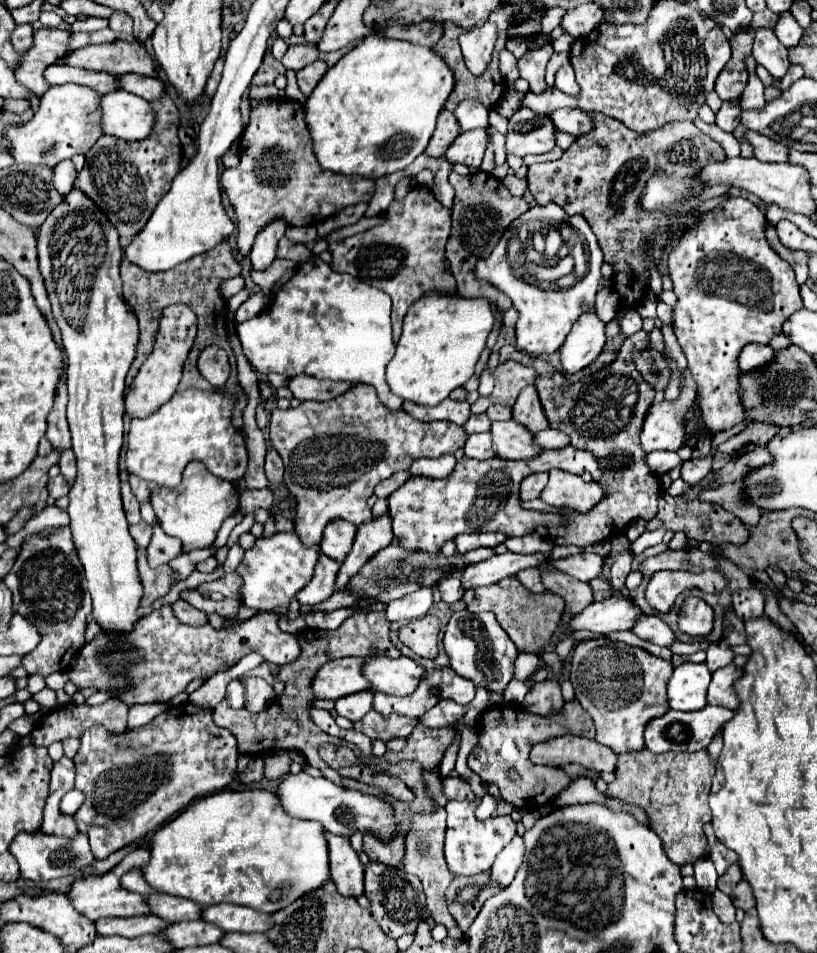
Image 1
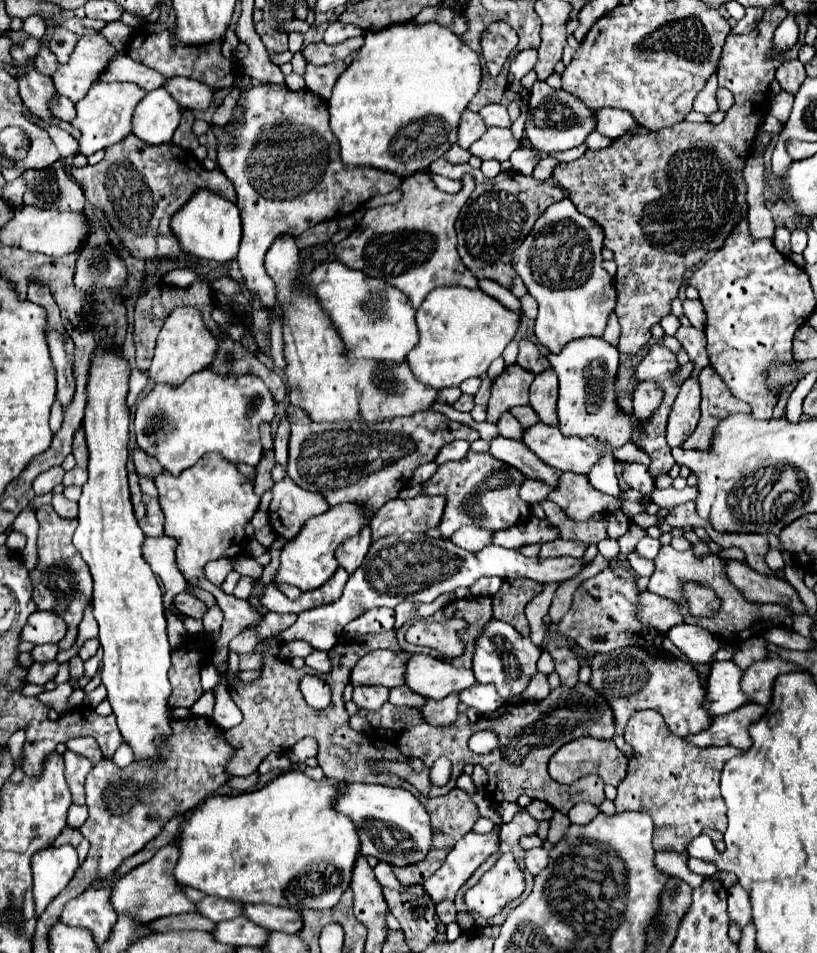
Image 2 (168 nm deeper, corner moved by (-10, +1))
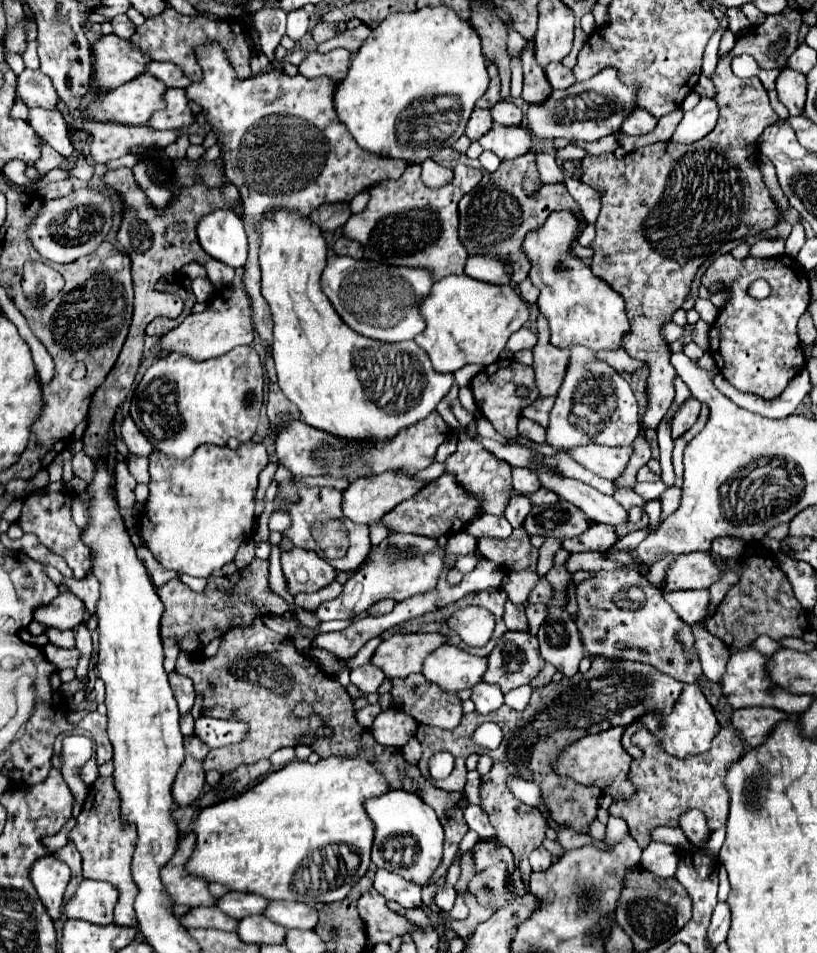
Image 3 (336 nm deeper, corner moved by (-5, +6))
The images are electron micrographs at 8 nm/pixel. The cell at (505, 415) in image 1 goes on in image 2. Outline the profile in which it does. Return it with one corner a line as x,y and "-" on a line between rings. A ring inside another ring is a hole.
516,406
510,410
512,416
516,416
516,420
520,420
520,424
524,424
524,428
534,426
540,422
540,418
536,416
536,412
532,410
532,406

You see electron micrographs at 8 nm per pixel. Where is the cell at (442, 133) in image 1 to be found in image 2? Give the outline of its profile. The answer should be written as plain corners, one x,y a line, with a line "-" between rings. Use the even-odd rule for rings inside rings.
466,110
464,116
462,116
462,122
460,122
458,144
460,144
462,148
468,148
468,146
472,146
484,132
486,132
486,124
484,124
484,120
480,118
480,114

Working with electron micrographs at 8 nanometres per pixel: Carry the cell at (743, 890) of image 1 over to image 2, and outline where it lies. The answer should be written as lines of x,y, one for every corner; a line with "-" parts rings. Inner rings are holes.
740,884
732,886
728,892
728,918
730,922
744,928
752,920
752,908
748,900
748,892
740,888

